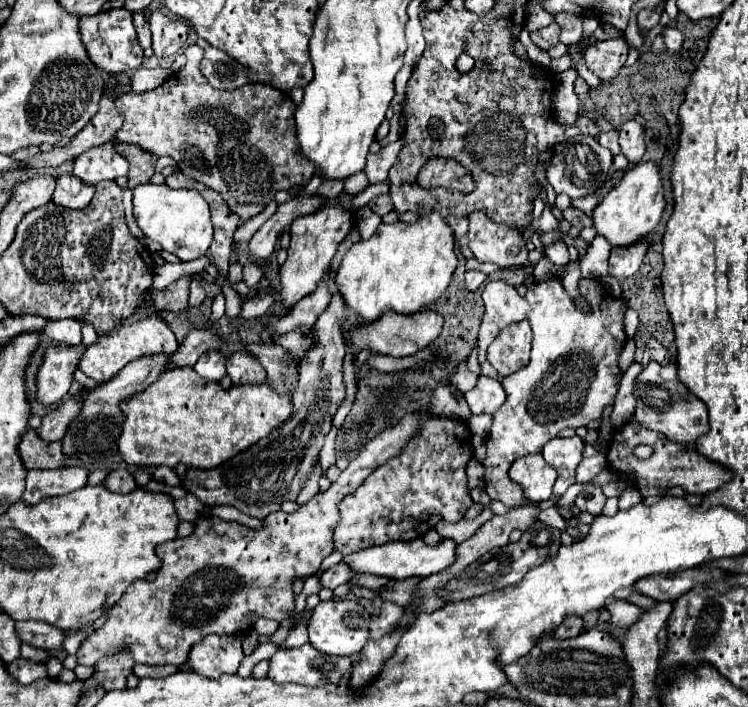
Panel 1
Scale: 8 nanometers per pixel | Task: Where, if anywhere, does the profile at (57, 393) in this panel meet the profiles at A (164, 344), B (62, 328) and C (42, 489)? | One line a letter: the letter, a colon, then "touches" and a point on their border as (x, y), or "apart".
A: touches (80, 357)
B: touches (66, 345)
C: apart

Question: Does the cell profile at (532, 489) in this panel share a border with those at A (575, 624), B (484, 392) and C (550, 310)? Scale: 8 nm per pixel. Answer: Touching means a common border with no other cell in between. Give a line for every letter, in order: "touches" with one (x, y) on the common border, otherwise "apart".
A: apart
B: apart
C: touches (514, 480)

